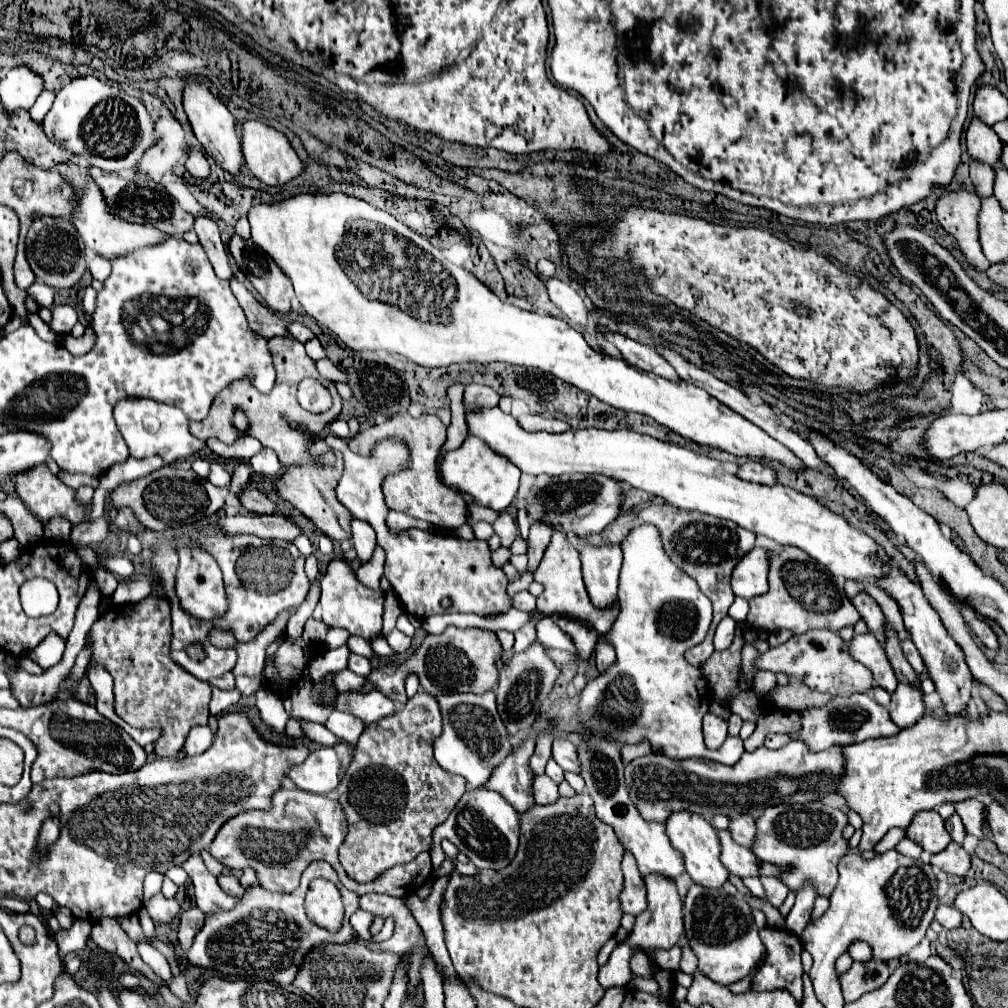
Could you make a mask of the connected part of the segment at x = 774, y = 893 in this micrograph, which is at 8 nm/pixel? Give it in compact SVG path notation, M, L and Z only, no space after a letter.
M761 876L761 882L763 882L763 888L765 890L765 898L775 906L779 908L784 902L789 893L789 889L775 876Z

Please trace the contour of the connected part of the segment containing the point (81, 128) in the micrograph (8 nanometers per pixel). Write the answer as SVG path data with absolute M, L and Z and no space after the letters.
M95 76L73 78L67 86L63 86L57 92L51 110L43 118L43 128L53 142L73 150L87 164L103 168L105 172L135 168L139 160L159 142L155 118L149 114L145 104Z

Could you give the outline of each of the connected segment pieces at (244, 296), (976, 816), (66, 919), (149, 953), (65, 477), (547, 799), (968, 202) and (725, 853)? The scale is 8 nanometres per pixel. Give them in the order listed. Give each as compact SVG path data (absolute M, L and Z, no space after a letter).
M233 278L229 282L231 282L231 290L233 290L237 302L245 310L247 320L251 320L249 324L251 324L251 328L255 332L259 332L261 336L267 336L267 338L273 338L273 336L289 336L287 322L283 322L281 318L277 318L277 314L271 308L259 304L253 298L253 294L237 278Z
M971 798L971 800L965 800L965 802L957 802L953 806L955 806L955 812L961 816L967 834L977 836L979 840L991 838L989 828L985 826L985 804L983 802Z
M55 908L53 914L55 914L55 918L59 920L59 924L61 924L63 930L69 930L69 928L73 926L73 922L75 922L71 910L67 910L67 908Z
M137 942L137 948L141 950L141 958L147 960L147 964L153 968L153 972L157 976L161 976L163 980L173 980L171 966L169 966L167 958L159 950L155 950L155 948L151 948L149 944L143 944L143 942Z
M65 470L59 472L59 478L63 480L63 484L67 484L67 486L73 488L73 490L77 490L77 488L81 488L81 486L85 486L85 484L89 484L89 486L95 486L95 484L97 484L97 478L95 478L95 476L69 474L69 472L65 472Z
M535 776L533 794L535 794L537 804L553 804L559 798L557 784L549 776Z
M945 190L945 194L935 204L935 214L939 224L957 240L959 250L967 256L971 264L979 270L989 268L989 260L981 252L977 234L977 216L981 200L969 190Z
M727 828L719 830L717 836L721 842L721 862L731 874L737 874L739 878L759 876L759 872L757 872L759 860L753 856L753 852L749 848L745 848L745 846L741 848L741 844L737 844L731 838L731 832Z

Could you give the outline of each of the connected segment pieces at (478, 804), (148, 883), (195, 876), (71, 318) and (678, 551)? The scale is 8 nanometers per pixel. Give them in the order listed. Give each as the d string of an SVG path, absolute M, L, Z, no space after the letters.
M471 790L463 794L449 818L433 830L435 848L443 838L449 838L479 870L501 870L509 866L519 848L519 814L499 792Z
M153 870L153 872L147 874L147 878L145 878L145 894L143 894L143 900L147 900L149 896L153 896L153 894L157 894L157 892L161 890L163 878L165 878L165 876L163 876L161 872L157 872L157 870Z
M189 856L189 860L185 860L183 870L189 874L193 886L195 886L195 898L197 898L197 906L205 912L205 914L213 914L217 910L229 910L235 906L237 898L227 896L215 876L205 868L203 858L201 856Z
M59 304L59 306L53 308L53 320L51 320L49 328L51 328L55 334L65 336L65 334L71 332L71 328L75 326L75 322L79 320L77 316L79 316L79 314L77 314L77 310L75 310L73 306L69 306L69 304Z
M665 502L665 504L655 504L655 506L649 506L649 508L641 510L633 524L625 524L625 526L613 524L611 528L605 530L603 540L619 544L629 534L629 530L633 526L639 526L643 522L655 524L659 528L661 538L663 538L663 546L665 546L665 552L669 554L669 558L683 572L687 572L695 582L699 582L701 592L713 602L713 624L707 632L707 638L701 644L697 644L697 646L693 646L691 650L685 652L685 658L687 658L689 664L701 666L713 654L713 650L715 650L713 648L715 628L717 628L719 620L727 614L727 610L729 610L729 606L733 604L733 598L735 598L735 594L731 590L731 572L737 566L737 562L755 546L755 534L735 526L729 520L717 520L717 518L701 514L701 512L679 510L673 504Z

